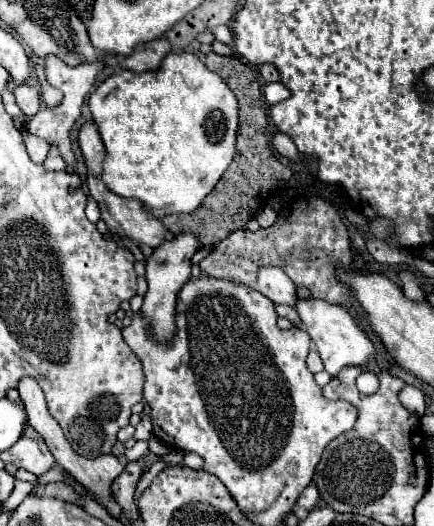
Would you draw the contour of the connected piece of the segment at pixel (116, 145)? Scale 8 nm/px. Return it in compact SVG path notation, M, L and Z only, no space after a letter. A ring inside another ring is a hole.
M171 51L155 71L121 71L111 75L89 97L89 107L105 145L105 185L121 197L139 199L157 219L171 213L195 211L233 161L239 127L237 99L225 81L189 51Z

